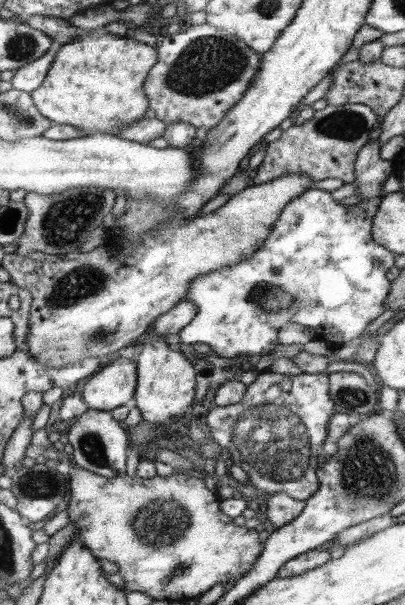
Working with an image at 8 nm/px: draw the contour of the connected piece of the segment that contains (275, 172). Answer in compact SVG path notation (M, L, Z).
M349 103L341 106L328 104L324 109L315 110L310 120L302 125L294 123L291 127L282 131L282 135L278 140L269 142L265 149L263 161L256 169L257 175L253 178L253 184L269 183L273 179L293 173L307 175L313 181L333 177L333 179L341 179L344 183L354 182L357 177L353 175L353 173L356 173L356 171L353 171L353 163L356 163L357 153L360 153L363 145L367 143L369 131L375 127L377 121L379 121L379 117L375 115L372 107L363 103Z

